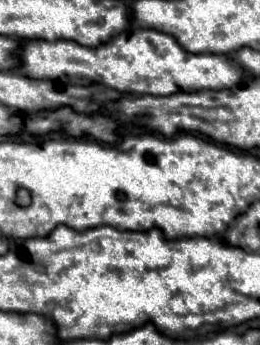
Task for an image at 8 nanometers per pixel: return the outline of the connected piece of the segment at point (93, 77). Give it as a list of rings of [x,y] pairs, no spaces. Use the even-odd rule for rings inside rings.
[[[134,25],[100,43],[98,47],[84,47],[74,41],[24,41],[20,45],[18,71],[26,77],[72,81],[72,85],[84,87],[102,83],[108,89],[130,95],[172,95],[178,91],[200,89],[218,91],[234,87],[242,79],[242,71],[234,67],[226,55],[194,55],[184,51],[174,37],[154,29],[140,29]]]

